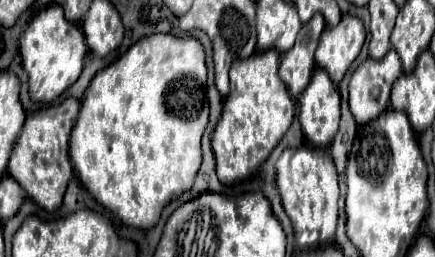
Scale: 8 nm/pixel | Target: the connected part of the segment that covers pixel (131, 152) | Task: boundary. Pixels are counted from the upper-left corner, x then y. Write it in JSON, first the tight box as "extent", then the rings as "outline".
{"extent":[70,35,210,229],"outline":[[[148,35],[148,37],[140,39],[138,43],[134,43],[116,63],[98,71],[94,75],[90,87],[86,89],[84,99],[82,99],[82,107],[78,113],[78,121],[76,121],[72,135],[70,135],[70,155],[72,155],[74,171],[78,175],[78,181],[88,189],[88,193],[96,201],[100,201],[106,209],[110,209],[124,225],[138,227],[138,229],[152,229],[158,223],[160,211],[164,209],[164,205],[192,187],[194,177],[200,169],[200,161],[202,161],[200,139],[202,139],[204,127],[208,125],[208,113],[210,113],[208,99],[206,99],[206,71],[208,69],[206,69],[206,59],[204,59],[204,47],[198,39],[194,39],[194,37],[178,39],[172,35]]]}

